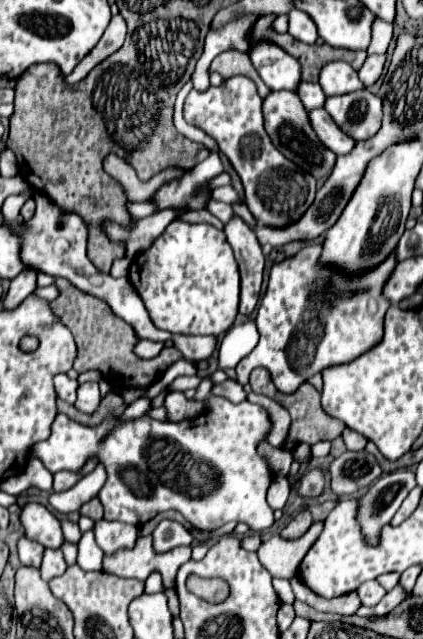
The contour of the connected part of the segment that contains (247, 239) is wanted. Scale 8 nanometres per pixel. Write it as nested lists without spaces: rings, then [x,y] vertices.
[[[242,218],[230,220],[224,226],[224,234],[240,266],[240,280],[242,280],[240,314],[250,316],[260,300],[262,278],[264,278],[264,254],[254,230],[250,230],[250,226]]]

